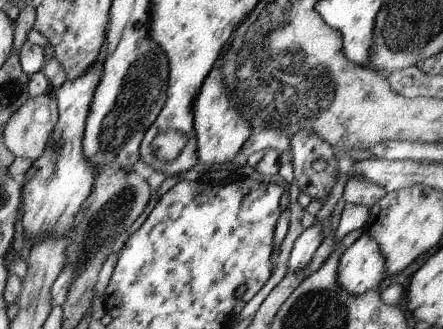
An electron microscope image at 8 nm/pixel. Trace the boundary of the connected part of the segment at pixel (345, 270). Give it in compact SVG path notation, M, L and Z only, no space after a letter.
M364 230L362 236L340 256L336 280L348 294L362 296L372 288L378 289L387 276L380 246Z

